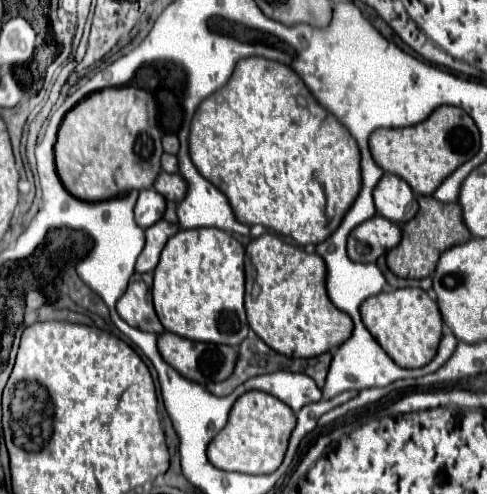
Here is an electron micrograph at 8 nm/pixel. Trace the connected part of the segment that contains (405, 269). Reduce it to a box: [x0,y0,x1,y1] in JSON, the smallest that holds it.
[386,196,470,278]

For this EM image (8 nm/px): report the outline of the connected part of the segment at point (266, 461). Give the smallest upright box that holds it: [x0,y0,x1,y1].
[208,390,296,474]

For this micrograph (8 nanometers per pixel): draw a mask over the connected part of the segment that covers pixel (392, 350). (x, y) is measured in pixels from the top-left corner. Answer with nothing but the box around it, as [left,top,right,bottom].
[360,288,442,368]

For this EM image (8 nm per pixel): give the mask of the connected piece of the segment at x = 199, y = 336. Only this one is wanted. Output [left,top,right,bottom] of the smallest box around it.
[152,228,248,346]

